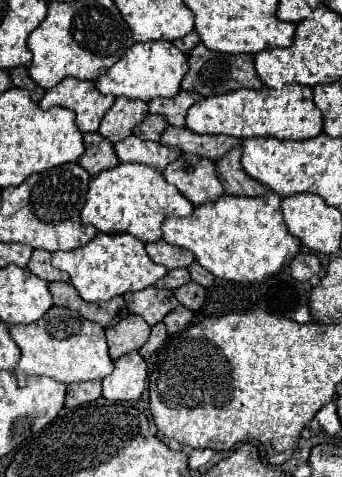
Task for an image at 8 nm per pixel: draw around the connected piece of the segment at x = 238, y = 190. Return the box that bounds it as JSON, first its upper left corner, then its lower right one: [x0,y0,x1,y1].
[215,147,269,197]

